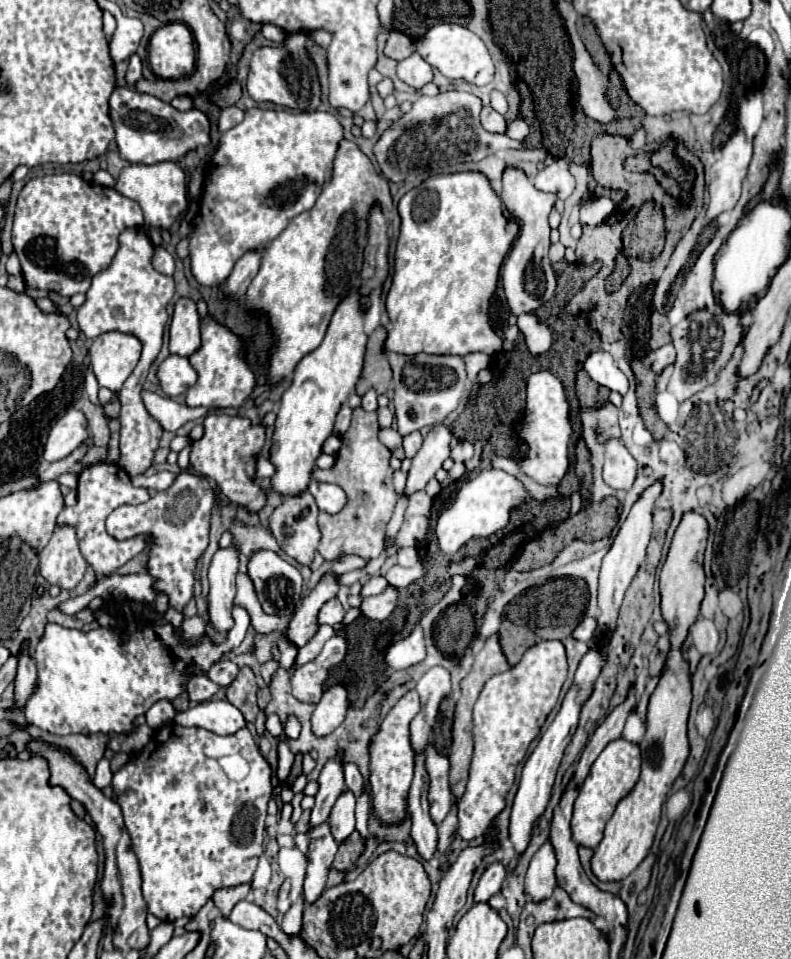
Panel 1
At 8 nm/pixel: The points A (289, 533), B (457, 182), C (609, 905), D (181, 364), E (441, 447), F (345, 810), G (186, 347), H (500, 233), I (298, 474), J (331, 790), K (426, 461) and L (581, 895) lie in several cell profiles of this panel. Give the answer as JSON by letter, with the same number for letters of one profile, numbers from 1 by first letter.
{"A":1,"B":2,"C":3,"D":4,"E":5,"F":6,"G":7,"H":2,"I":8,"J":9,"K":5,"L":3}

